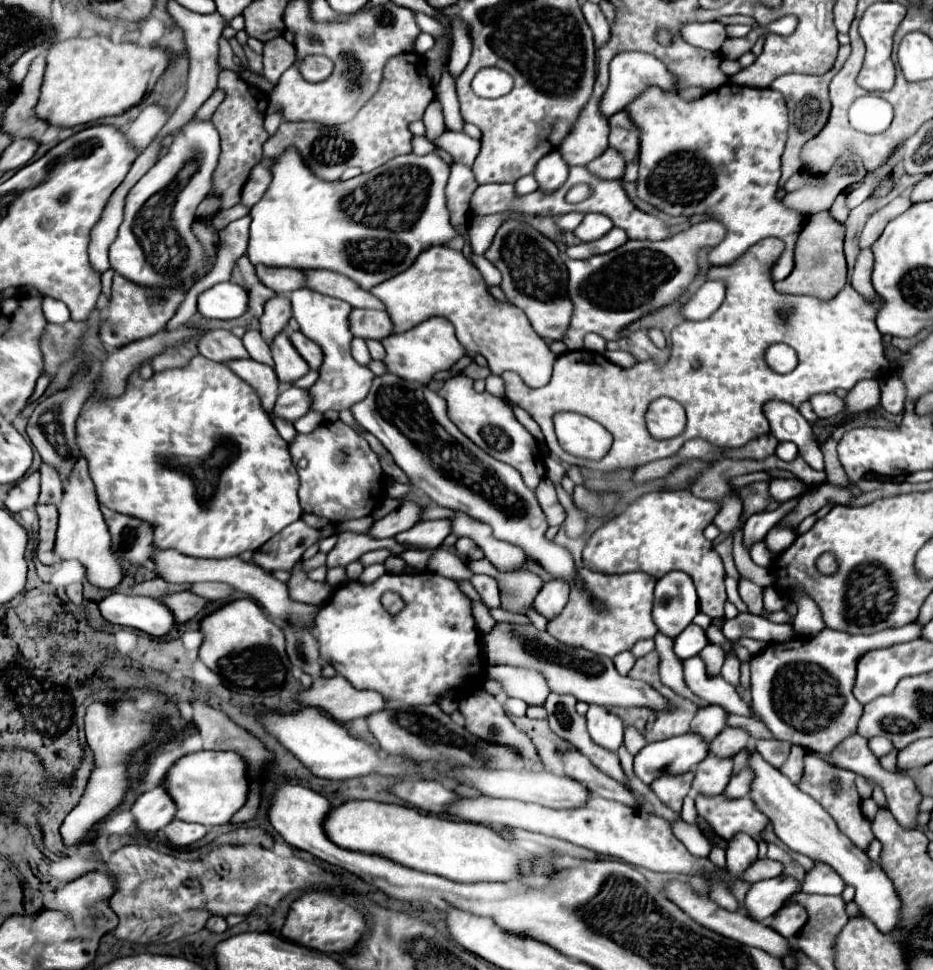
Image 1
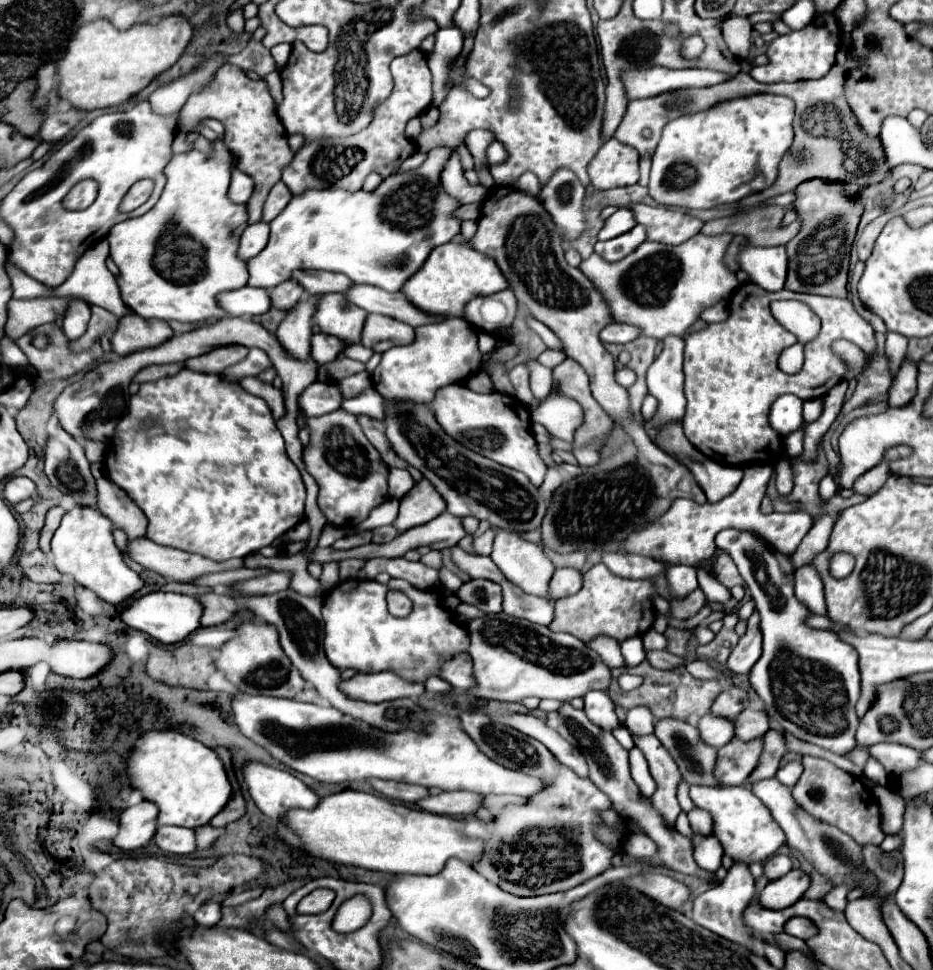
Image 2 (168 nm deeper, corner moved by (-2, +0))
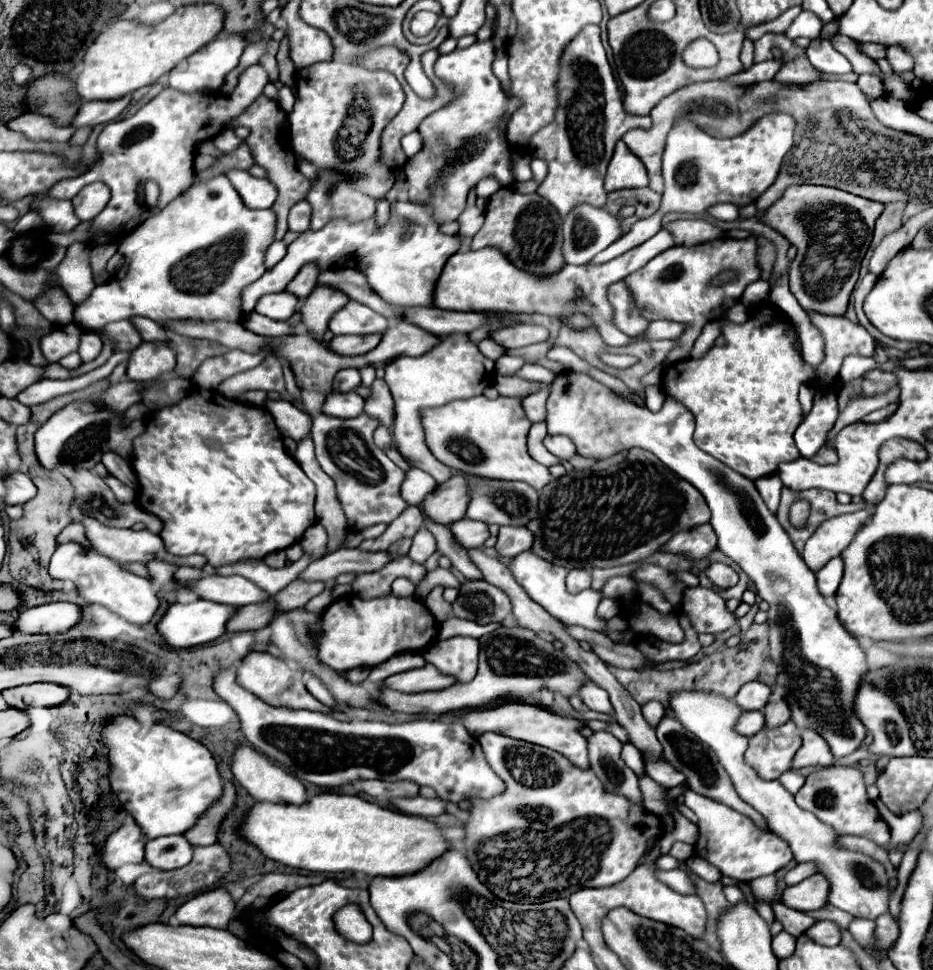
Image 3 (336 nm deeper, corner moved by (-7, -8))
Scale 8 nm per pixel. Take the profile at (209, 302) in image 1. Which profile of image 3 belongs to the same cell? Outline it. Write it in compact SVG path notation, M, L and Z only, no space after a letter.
M282 291L282 293L274 293L274 295L264 295L256 303L256 309L254 311L260 313L260 315L270 317L274 321L286 321L294 313L296 303L298 303L298 299L294 295Z

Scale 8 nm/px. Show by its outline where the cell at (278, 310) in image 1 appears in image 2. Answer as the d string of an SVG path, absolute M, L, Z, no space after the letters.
M287 279L269 291L275 309L291 309L303 297L303 293L303 287L295 283L295 279Z

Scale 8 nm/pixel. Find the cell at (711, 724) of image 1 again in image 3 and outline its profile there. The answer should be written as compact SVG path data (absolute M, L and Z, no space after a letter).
M750 681L746 683L734 697L734 703L742 709L742 711L760 711L770 695L770 687L760 683L760 681Z

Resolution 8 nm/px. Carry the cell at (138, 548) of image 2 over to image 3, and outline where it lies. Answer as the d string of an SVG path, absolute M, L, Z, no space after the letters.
M82 517L82 523L84 523L84 527L86 527L86 537L88 537L90 545L92 545L98 553L102 553L102 555L106 555L106 557L110 557L110 559L114 559L114 561L118 561L118 563L122 563L122 565L126 565L126 563L144 563L144 565L146 565L146 563L152 561L152 559L166 561L166 563L172 563L172 565L176 565L176 567L188 565L188 567L202 569L202 567L206 565L206 559L200 557L200 555L192 555L192 557L176 557L176 555L170 555L170 553L166 551L164 543L162 543L162 539L160 539L158 535L150 533L148 529L142 529L142 531L112 529L112 527L104 527L102 523L96 523L96 519L84 519L84 517Z

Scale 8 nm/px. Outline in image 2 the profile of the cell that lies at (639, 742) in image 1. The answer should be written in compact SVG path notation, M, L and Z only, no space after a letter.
M633 707L627 711L627 729L635 735L649 735L653 733L653 715L649 711L649 707Z

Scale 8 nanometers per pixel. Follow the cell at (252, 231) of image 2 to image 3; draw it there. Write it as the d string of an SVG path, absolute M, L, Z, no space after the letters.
M274 241L274 243L266 249L266 255L264 255L264 265L266 265L266 269L272 269L272 267L284 257L284 251L286 251L286 243L284 243L284 241Z

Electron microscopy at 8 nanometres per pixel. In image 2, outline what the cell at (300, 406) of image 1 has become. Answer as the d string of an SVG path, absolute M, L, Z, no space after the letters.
M315 381L299 397L299 409L303 411L305 417L319 417L333 413L341 407L341 403L343 403L343 395L335 383Z

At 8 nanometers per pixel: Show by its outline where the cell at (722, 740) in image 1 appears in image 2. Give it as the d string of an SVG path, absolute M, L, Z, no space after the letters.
M745 709L735 721L735 735L743 741L763 737L769 731L769 717L765 709Z

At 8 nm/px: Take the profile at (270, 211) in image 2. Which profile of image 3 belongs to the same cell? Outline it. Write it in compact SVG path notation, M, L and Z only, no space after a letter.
M298 201L296 205L292 205L292 209L288 213L288 229L296 231L296 233L306 231L310 225L310 213L312 213L312 209L306 201Z

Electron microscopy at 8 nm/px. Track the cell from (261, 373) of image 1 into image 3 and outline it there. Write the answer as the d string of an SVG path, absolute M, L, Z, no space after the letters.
M266 399L264 401L264 407L270 411L270 415L274 417L276 421L276 427L280 429L282 437L292 437L294 441L300 441L302 437L310 435L310 425L312 425L312 419L298 411L292 403L288 403L286 399L278 399L278 401L272 401L272 399Z

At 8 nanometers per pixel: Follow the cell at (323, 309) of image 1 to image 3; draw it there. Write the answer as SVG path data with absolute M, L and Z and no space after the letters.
M348 301L344 309L340 309L330 319L330 331L334 335L370 335L370 333L384 333L388 329L388 319L370 307Z

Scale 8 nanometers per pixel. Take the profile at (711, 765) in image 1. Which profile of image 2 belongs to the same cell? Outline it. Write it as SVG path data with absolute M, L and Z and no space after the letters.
M761 737L751 741L733 739L731 743L719 749L715 777L723 785L743 785L751 775L751 771L757 767L761 751L763 751Z

